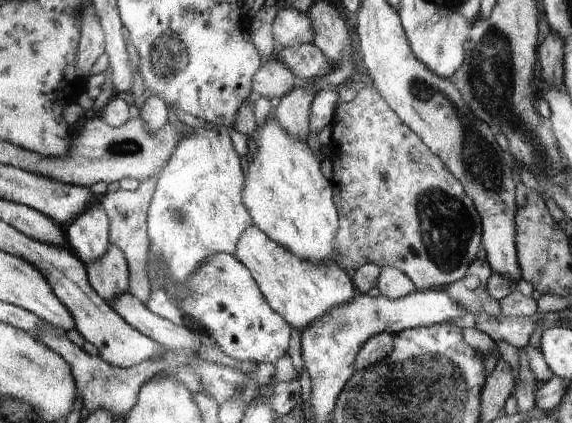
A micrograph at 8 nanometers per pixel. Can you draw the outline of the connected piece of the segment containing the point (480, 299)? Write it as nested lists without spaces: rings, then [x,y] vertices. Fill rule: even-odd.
[[[479,259],[470,265],[465,277],[445,289],[450,297],[462,303],[469,313],[496,317],[501,314],[499,301],[486,289],[486,284],[493,273],[487,259]]]

